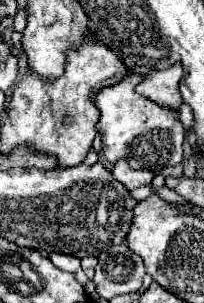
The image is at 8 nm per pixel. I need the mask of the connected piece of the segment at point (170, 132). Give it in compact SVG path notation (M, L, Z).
M128 73L120 83L104 87L104 91L96 93L96 105L102 113L96 125L102 135L102 153L112 163L126 157L134 169L160 173L164 167L174 167L182 161L182 143L186 131L178 119L178 111L160 107L138 95L134 91L136 83L140 83L140 75Z

